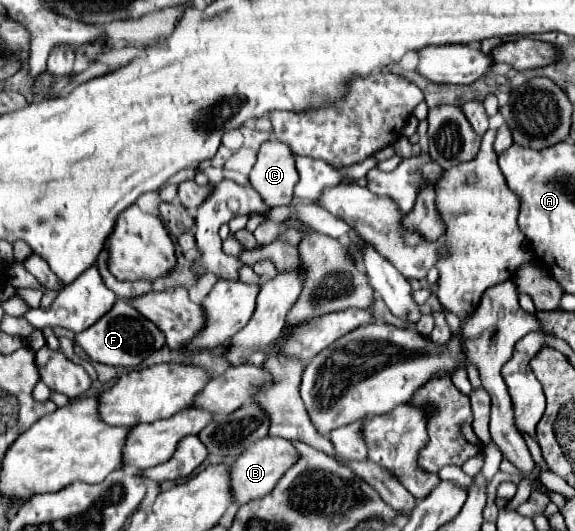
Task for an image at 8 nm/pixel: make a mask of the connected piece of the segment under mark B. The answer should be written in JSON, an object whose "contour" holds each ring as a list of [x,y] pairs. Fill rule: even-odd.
{"contour":[[[265,437],[255,441],[251,447],[247,447],[233,463],[233,497],[235,505],[243,505],[251,499],[261,499],[263,495],[271,493],[271,489],[277,485],[277,481],[283,477],[287,469],[295,465],[299,459],[297,449],[291,445],[291,441],[281,437]]]}

